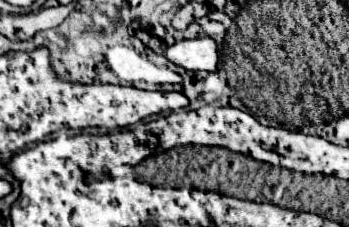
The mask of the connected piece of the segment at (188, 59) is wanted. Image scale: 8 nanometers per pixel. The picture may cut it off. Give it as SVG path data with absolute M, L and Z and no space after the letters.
M193 38L193 40L181 40L173 46L167 48L165 56L187 70L207 70L215 72L217 70L217 44L213 38Z

